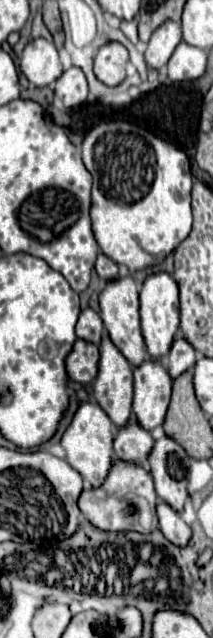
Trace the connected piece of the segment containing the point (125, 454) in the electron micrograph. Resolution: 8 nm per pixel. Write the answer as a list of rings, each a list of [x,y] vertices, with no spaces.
[[[130,420],[124,428],[118,428],[116,438],[114,438],[114,458],[136,464],[136,466],[146,466],[146,454],[154,448],[154,438],[150,432],[140,428],[136,420]]]

